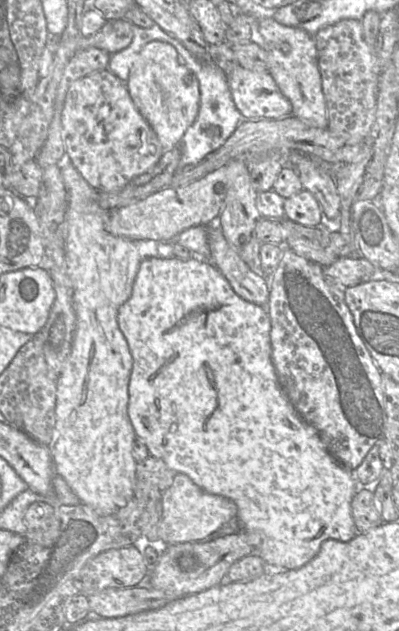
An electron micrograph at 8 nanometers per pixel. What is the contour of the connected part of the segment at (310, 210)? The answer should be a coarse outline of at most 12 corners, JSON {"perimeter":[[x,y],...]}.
{"perimeter":[[303,189],[284,199],[287,219],[323,226],[322,209]]}

